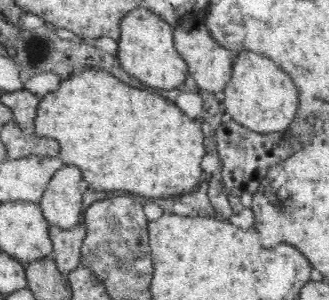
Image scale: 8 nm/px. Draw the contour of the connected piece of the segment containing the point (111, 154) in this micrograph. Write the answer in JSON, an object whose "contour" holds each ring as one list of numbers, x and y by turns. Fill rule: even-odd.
{"contour":[[86,68,71,78,63,78,55,92,39,100,33,134,57,140,63,163,79,168,88,187,93,187,100,196,123,191,131,197,177,199,185,196,185,200,189,200,203,180,201,162,206,152,201,122,201,119,187,116,169,99,123,84,109,70]]}

